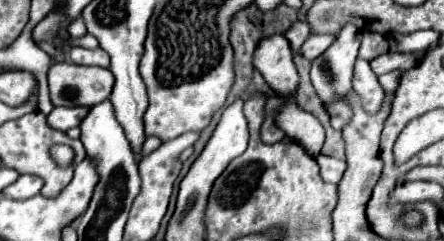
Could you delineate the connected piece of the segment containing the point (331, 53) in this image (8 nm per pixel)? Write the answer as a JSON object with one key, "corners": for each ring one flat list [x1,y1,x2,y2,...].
{"corners":[[348,23,344,25,344,29,340,29,340,35,330,45,330,49,326,49,326,53,322,53,318,59,312,61,312,69,310,69,312,85,324,103,324,109,330,117,330,125,336,131,342,131,344,125,348,125,348,121,352,119,352,109,348,109,348,101,344,101,344,97,352,91,352,71,354,71,354,63,358,57,360,41,362,41,360,31,356,29,356,25]]}

